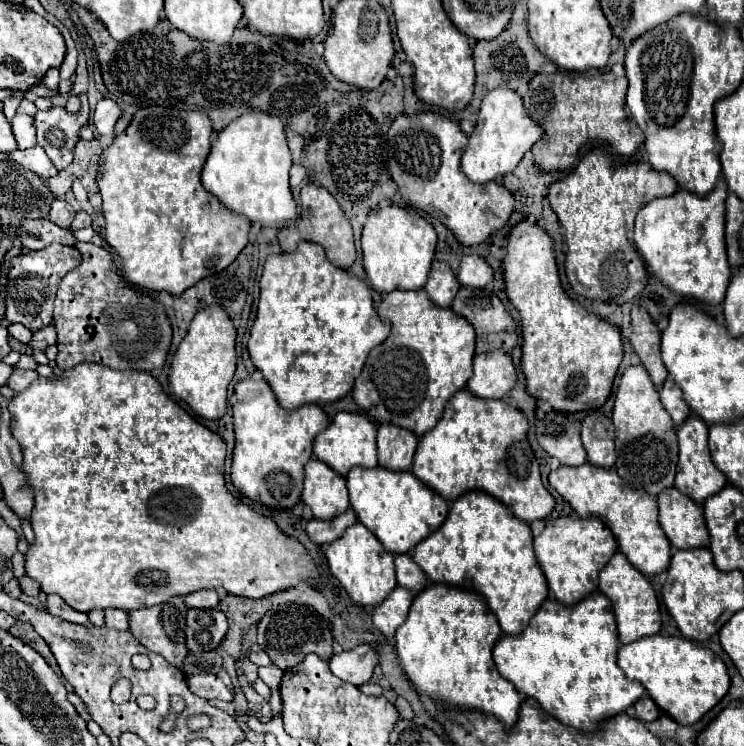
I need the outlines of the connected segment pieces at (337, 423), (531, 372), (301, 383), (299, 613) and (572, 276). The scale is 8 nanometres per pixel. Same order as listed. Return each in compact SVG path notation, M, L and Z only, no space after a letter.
M340 411L332 419L328 429L314 439L314 457L320 459L322 463L326 463L330 469L334 469L342 477L346 477L352 467L366 467L366 469L376 467L378 465L378 457L376 457L376 425L372 421L368 421L366 415Z
M520 221L510 233L506 249L508 253L502 259L502 271L504 271L508 301L514 305L514 309L520 315L522 373L526 377L526 391L536 399L548 401L552 409L560 413L580 413L580 411L600 409L612 391L612 383L624 355L620 329L596 315L590 315L582 305L574 303L564 293L558 279L552 239L538 225L528 225L526 221Z
M302 241L294 253L270 255L266 259L260 279L258 313L248 339L248 353L284 409L296 409L306 403L322 407L348 395L368 353L378 347L388 333L388 321L380 321L372 307L370 287L358 277L350 277L344 269L332 265L320 245Z
M296 603L276 605L258 623L258 645L270 655L272 663L282 671L298 665L308 653L316 653L322 659L330 659L332 641L334 639L330 623L308 605L296 605Z
M604 151L588 153L586 157L582 157L578 167L568 177L552 183L548 191L548 201L554 213L558 215L560 225L564 227L564 241L568 245L564 267L570 287L578 295L588 297L592 301L616 305L624 305L636 295L640 295L648 283L648 273L642 257L634 251L636 249L632 241L634 219L648 201L658 197L670 197L676 191L678 185L676 181L672 181L672 177L668 177L668 173L656 173L648 163L616 163Z

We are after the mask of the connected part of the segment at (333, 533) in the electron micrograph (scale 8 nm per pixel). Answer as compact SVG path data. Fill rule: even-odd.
M348 511L348 513L342 513L340 517L334 517L332 521L316 521L316 519L308 521L306 533L316 545L328 545L334 539L340 539L340 535L354 523L356 523L356 515Z

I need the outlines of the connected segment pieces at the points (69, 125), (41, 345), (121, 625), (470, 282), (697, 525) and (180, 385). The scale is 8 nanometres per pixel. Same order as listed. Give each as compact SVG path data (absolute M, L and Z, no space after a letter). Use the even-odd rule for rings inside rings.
M86 94L79 95L80 113L70 115L64 107L50 107L34 115L36 137L40 147L52 159L58 171L64 171L74 157L74 145L80 137L80 127L88 123L89 102Z
M54 323L52 325L46 325L46 327L42 327L42 329L38 329L36 333L34 333L34 337L32 337L32 347L34 349L46 349L48 345L54 345L56 343L56 327L54 327Z
M108 609L106 611L106 627L116 631L128 631L128 613L120 609Z
M464 255L460 261L460 269L458 269L458 281L464 287L476 287L482 289L486 287L494 277L494 271L490 269L490 265L478 257L478 255Z
M676 487L658 495L660 525L674 549L708 547L708 529L704 525L702 505L680 495Z
M206 307L196 313L186 337L172 357L170 367L170 393L174 399L184 401L196 415L216 421L226 413L226 391L236 371L236 329L230 317L220 307Z

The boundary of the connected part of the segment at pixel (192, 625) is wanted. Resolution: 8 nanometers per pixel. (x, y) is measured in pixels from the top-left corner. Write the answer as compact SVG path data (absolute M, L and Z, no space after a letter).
M188 609L186 645L192 653L214 651L228 631L226 615L218 609Z

